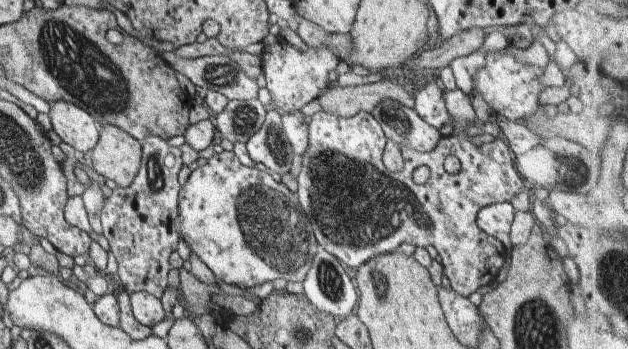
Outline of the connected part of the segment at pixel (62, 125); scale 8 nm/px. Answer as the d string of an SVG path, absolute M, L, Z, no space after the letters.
M58 100L50 105L48 114L52 130L61 141L84 153L96 146L100 124L86 110L64 100Z

